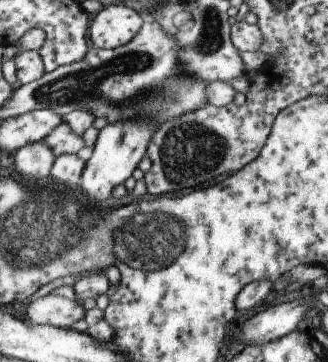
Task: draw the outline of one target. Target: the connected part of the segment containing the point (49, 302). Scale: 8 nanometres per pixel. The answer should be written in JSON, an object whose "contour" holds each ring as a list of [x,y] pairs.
{"contour":[[[49,294],[29,302],[27,314],[34,326],[71,329],[75,322],[85,317],[85,310],[79,300]]]}

